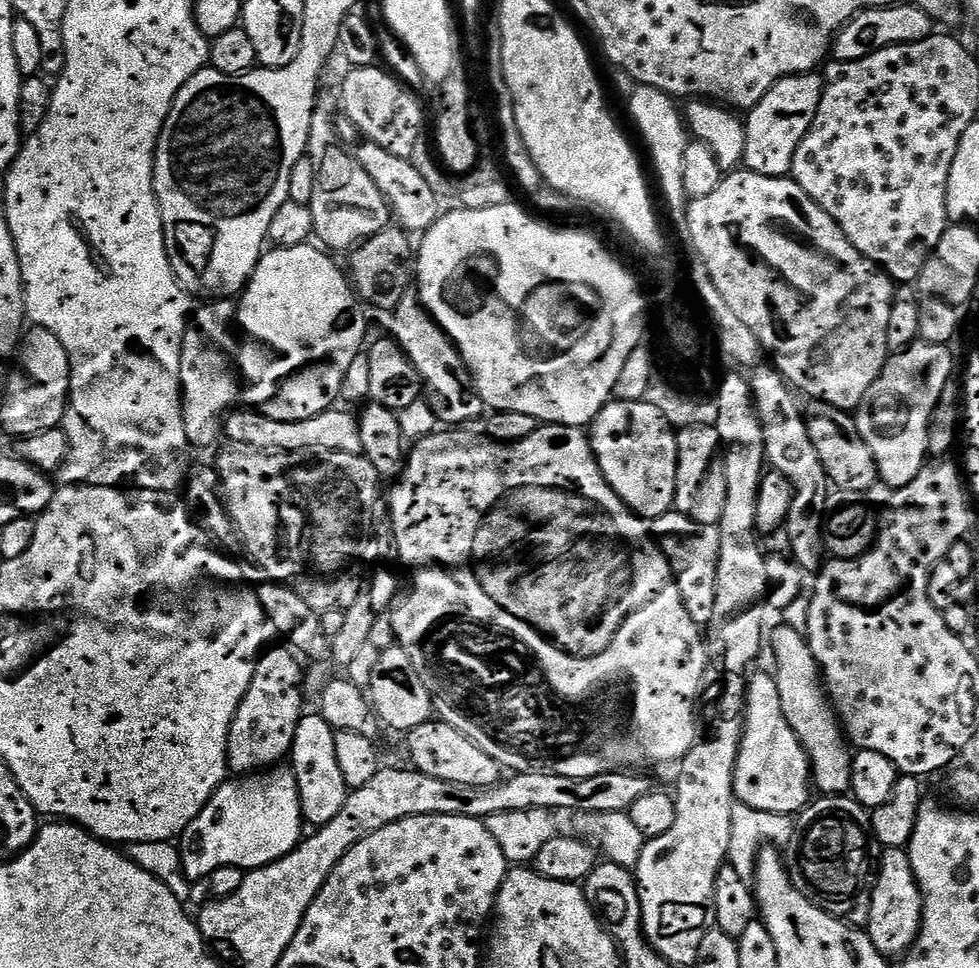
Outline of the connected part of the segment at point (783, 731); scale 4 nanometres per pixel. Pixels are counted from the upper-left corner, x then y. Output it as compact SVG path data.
M760 672L747 681L743 736L736 759L732 790L737 801L767 814L795 817L808 807L814 796L812 763L799 738L790 730L778 698L775 675Z

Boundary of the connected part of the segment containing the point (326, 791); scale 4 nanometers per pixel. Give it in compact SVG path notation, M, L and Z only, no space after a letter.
M301 715L298 722L290 753L290 767L298 778L300 814L309 825L319 826L338 815L338 810L342 810L350 789L338 767L338 753L334 750L336 732L324 721L323 716L308 715Z

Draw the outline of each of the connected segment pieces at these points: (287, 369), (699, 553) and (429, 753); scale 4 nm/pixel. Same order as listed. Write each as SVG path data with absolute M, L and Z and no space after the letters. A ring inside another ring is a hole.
M312 242L289 248L269 247L238 297L238 328L243 335L244 332L248 335L245 340L243 337L238 348L242 396L266 418L274 418L278 422L298 422L314 418L314 414L322 414L333 407L340 400L346 369L354 358L358 358L369 339L365 309L345 269L341 265L340 269L331 258L323 247Z
M675 510L651 521L650 531L664 553L676 579L686 614L701 626L710 624L714 618L714 604L718 589L718 554L720 553L720 530L717 525L694 522L686 514Z
M433 718L422 726L414 726L407 733L408 756L411 767L422 774L430 774L430 778L442 778L442 782L458 782L462 786L490 786L498 784L502 779L499 762L490 758L486 750L482 750L466 734L454 730L454 726L445 724L439 718Z

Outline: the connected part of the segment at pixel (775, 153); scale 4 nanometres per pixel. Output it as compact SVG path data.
M811 71L784 76L747 113L744 125L746 150L742 161L747 171L768 176L788 176L791 173L794 154L802 138L806 138L822 102L825 77L816 75L820 74Z

